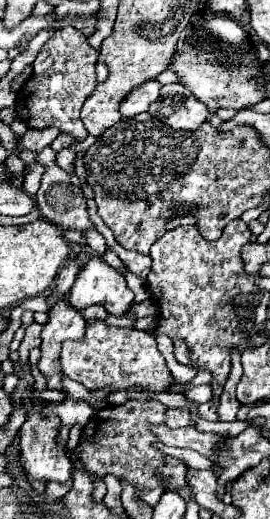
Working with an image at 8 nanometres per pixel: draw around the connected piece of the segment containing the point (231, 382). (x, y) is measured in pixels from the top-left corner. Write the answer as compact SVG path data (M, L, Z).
M233 348L231 355L232 369L229 377L223 385L223 393L221 393L221 403L217 407L219 413L219 421L236 421L237 409L239 409L239 401L236 399L236 387L243 375L243 367L241 364L241 355L237 348Z

